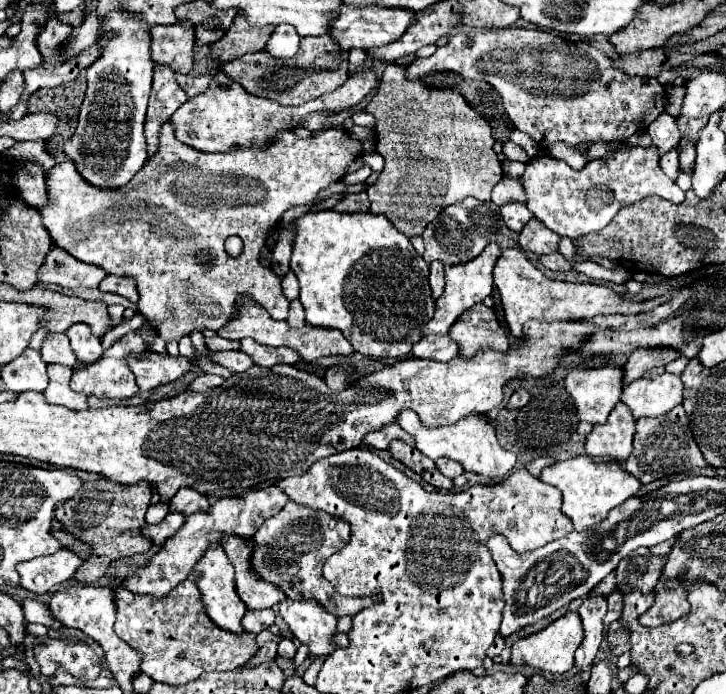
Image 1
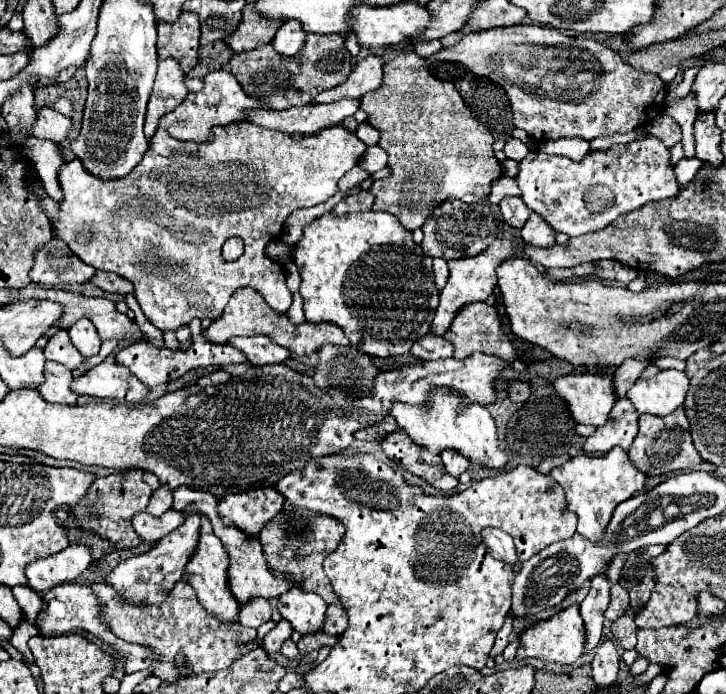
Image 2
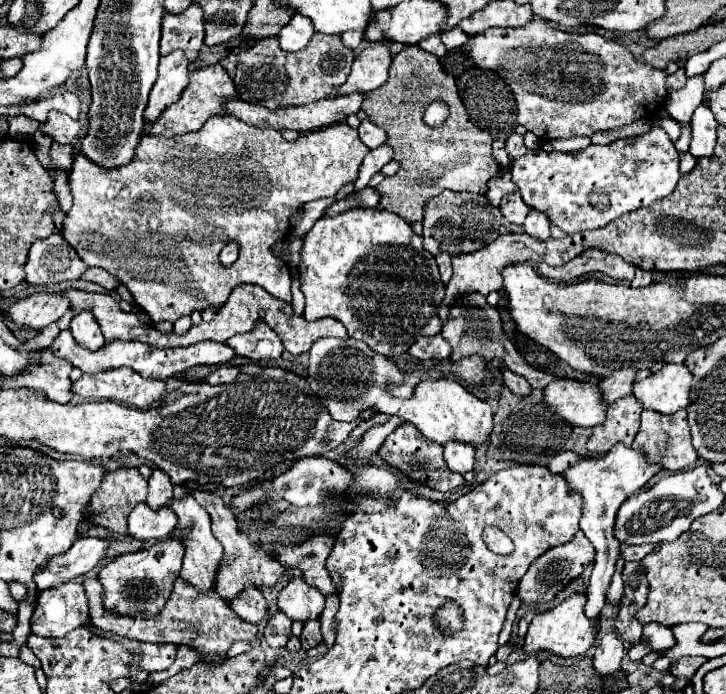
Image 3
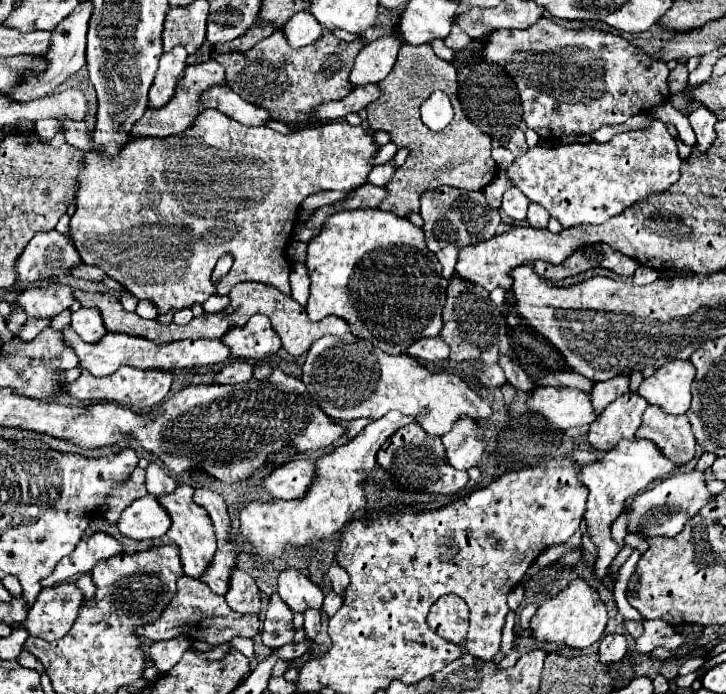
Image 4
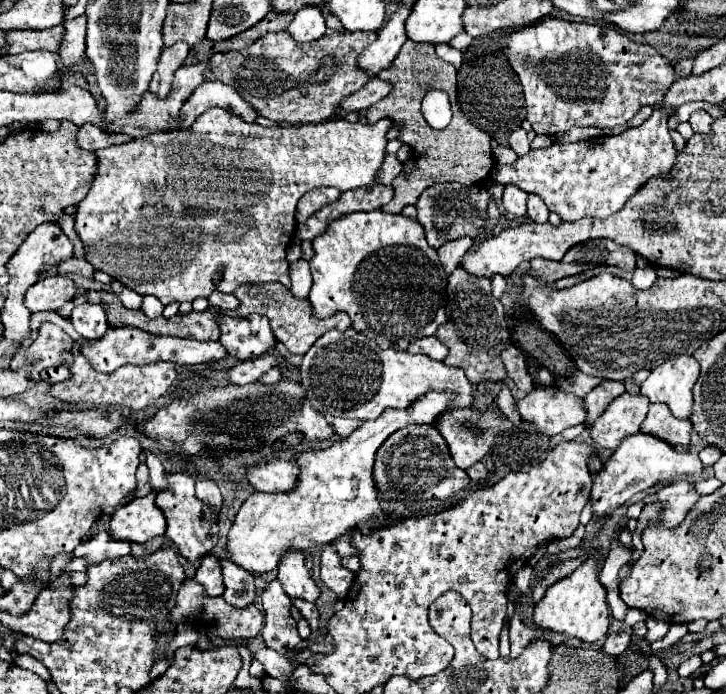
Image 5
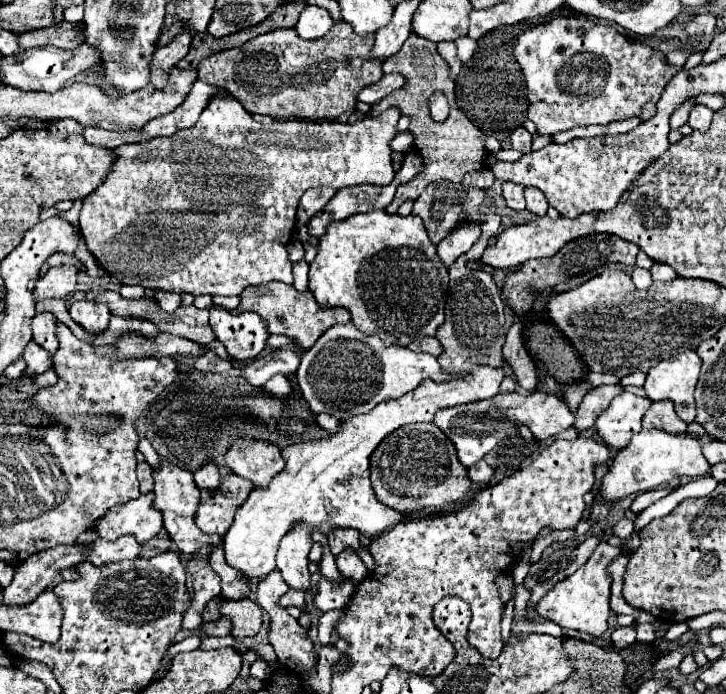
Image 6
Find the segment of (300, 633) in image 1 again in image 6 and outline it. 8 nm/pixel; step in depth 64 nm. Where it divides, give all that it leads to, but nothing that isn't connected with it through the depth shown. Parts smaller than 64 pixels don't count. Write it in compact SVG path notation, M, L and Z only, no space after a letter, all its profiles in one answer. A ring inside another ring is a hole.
M296 524L288 536L282 538L276 566L282 572L282 578L290 588L306 590L310 588L310 572L308 572L308 552L312 548L312 532L304 528L304 524Z

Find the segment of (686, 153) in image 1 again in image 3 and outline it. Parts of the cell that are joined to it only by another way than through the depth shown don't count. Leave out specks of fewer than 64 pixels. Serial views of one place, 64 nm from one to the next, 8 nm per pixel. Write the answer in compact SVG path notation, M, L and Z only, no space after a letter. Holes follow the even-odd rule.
M698 74L688 78L682 90L668 94L666 110L674 120L690 122L692 112L702 104L702 100L704 100L704 76Z

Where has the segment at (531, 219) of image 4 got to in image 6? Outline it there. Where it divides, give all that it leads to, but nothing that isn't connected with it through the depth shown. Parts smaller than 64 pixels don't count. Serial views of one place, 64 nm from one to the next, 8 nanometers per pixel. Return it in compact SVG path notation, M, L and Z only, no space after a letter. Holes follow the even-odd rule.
M526 188L524 194L526 194L526 204L528 204L526 208L538 216L544 216L548 210L548 200L544 200L542 192L538 188Z

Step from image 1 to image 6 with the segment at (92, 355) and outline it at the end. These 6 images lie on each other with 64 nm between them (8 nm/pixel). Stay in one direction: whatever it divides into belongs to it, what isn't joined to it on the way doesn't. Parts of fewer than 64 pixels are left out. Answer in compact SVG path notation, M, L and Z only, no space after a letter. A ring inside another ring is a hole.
M78 300L70 306L70 316L84 326L88 332L104 332L110 322L110 312L106 304L90 302L90 300Z

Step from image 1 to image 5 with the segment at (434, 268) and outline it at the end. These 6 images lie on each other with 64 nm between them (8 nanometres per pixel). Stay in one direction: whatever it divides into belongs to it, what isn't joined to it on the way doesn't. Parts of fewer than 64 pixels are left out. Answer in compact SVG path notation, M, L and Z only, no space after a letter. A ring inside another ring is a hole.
M464 236L460 240L452 240L448 244L444 244L440 250L438 250L438 256L440 256L440 262L444 266L444 270L450 274L458 264L460 264L460 258L466 254L466 250L472 246L472 238L470 236Z

